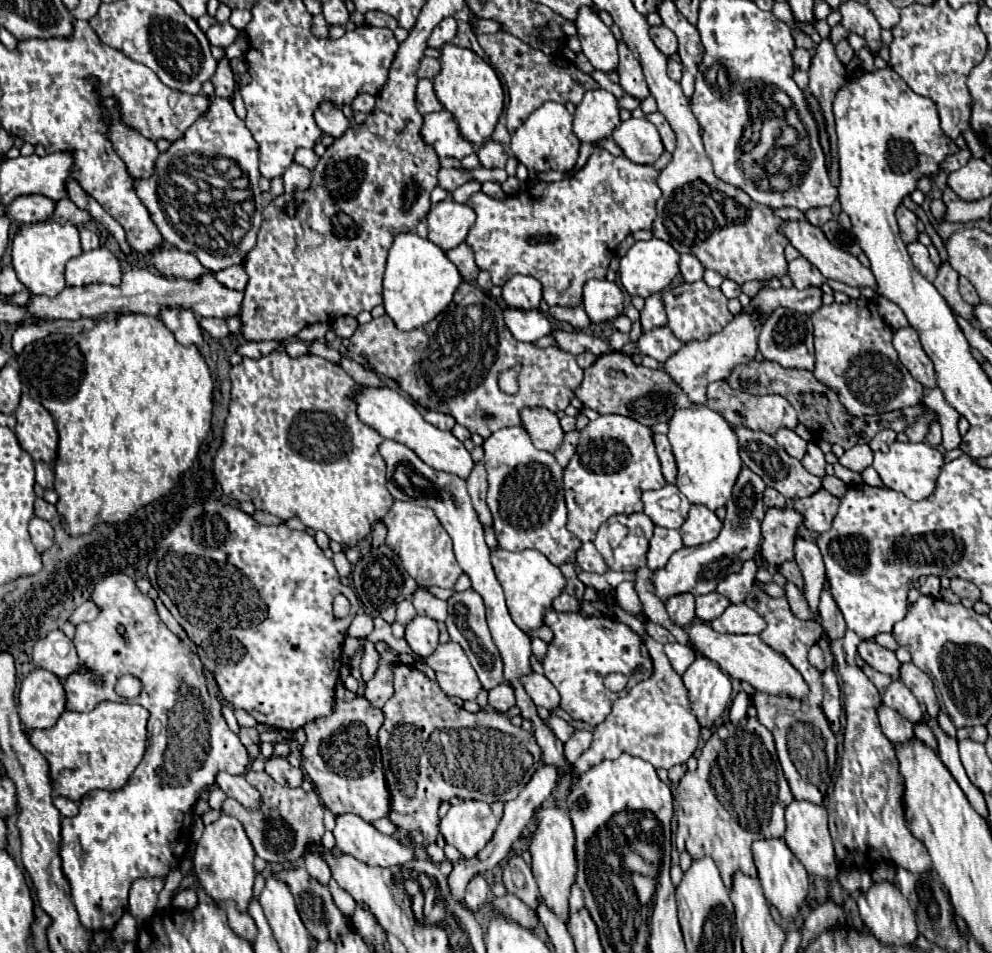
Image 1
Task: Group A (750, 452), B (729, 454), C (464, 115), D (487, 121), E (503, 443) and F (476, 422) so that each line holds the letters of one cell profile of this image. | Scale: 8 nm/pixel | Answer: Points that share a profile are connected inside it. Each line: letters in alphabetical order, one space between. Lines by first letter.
A
B
C D
E
F

